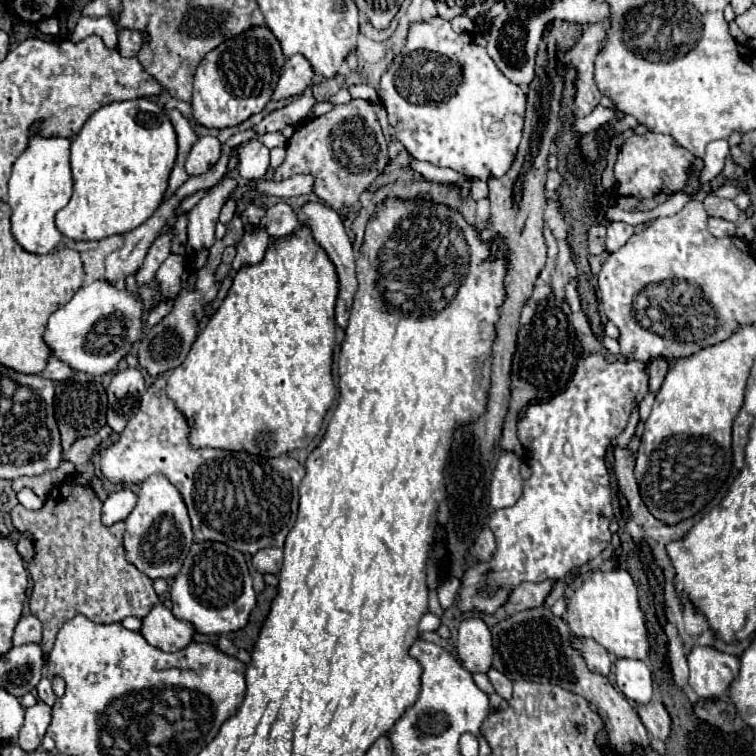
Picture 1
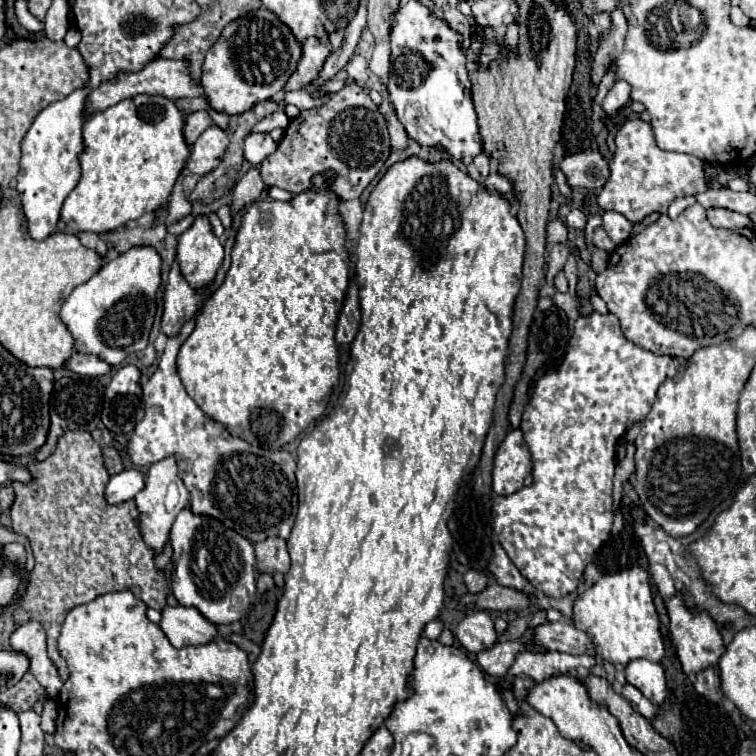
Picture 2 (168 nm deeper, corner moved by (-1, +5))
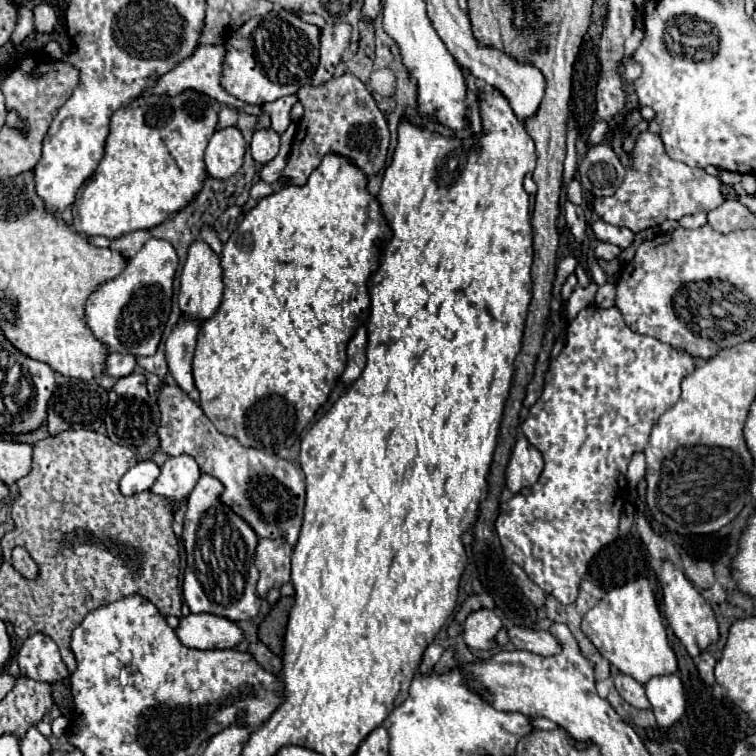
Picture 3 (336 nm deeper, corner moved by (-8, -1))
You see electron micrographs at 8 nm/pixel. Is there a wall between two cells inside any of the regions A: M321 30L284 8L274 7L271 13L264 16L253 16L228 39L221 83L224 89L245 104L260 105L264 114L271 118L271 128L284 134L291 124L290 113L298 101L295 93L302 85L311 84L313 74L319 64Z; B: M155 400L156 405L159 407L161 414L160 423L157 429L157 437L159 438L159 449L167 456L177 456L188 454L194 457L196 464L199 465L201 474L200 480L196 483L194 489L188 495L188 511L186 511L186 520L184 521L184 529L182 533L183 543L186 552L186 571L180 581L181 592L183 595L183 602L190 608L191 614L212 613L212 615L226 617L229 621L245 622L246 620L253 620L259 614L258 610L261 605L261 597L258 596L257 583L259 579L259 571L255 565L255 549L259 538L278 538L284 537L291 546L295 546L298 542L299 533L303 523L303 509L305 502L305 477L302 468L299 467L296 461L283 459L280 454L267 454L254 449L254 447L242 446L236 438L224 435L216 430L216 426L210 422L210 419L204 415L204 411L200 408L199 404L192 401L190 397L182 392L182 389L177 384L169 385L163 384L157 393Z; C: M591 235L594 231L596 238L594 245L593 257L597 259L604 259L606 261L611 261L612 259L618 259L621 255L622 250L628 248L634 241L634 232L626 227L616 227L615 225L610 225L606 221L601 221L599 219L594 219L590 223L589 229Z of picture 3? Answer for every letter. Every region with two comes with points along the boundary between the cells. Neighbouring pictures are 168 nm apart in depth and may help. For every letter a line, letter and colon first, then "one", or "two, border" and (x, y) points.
A: two, border (294, 94), (280, 96), (262, 106)
B: two, border (201, 472), (211, 474), (220, 482), (224, 488), (219, 498), (247, 522), (258, 538)
C: two, border (596, 242), (610, 242), (623, 249)

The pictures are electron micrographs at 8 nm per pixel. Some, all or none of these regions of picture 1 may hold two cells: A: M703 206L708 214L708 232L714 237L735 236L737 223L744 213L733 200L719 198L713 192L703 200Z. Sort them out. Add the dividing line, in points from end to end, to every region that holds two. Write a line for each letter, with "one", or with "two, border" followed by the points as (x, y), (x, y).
A: two, border (708, 217), (722, 217), (736, 223)

